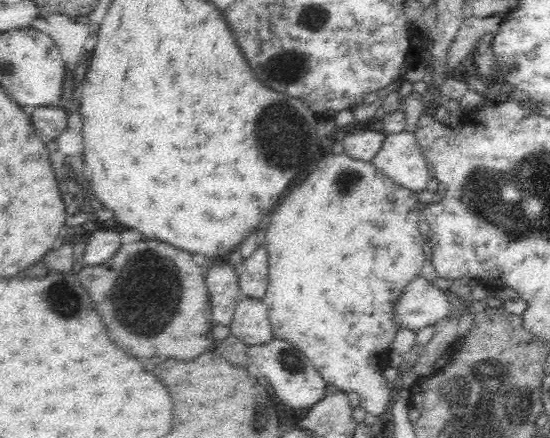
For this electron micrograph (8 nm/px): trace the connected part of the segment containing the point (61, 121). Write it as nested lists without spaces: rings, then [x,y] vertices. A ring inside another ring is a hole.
[[[55,105],[39,106],[30,113],[30,120],[43,143],[55,140],[67,127],[67,112]]]

